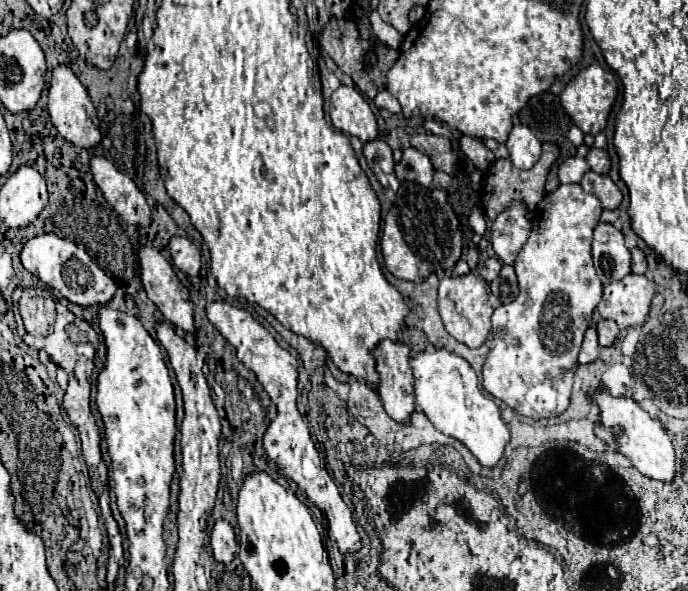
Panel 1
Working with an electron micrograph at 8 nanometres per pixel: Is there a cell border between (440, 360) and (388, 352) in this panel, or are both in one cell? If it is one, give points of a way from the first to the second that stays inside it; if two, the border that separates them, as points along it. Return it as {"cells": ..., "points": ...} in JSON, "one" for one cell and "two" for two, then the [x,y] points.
{"cells":"two","points":[[413,354],[413,356],[411,356],[411,366],[414,374],[414,395],[417,412]]}

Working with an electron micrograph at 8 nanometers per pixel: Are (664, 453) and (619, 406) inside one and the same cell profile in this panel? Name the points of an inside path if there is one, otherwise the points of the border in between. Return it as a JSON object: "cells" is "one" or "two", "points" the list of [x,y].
{"cells":"one","points":[[634,436]]}

